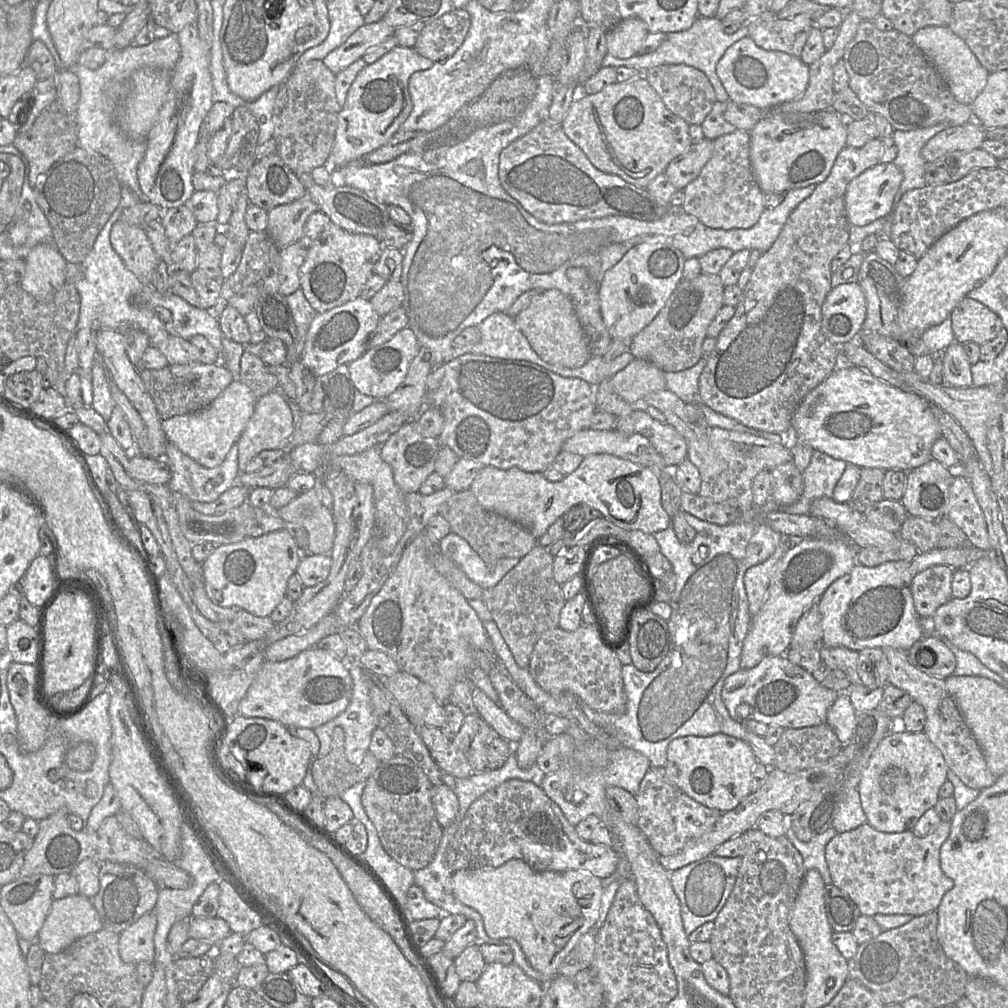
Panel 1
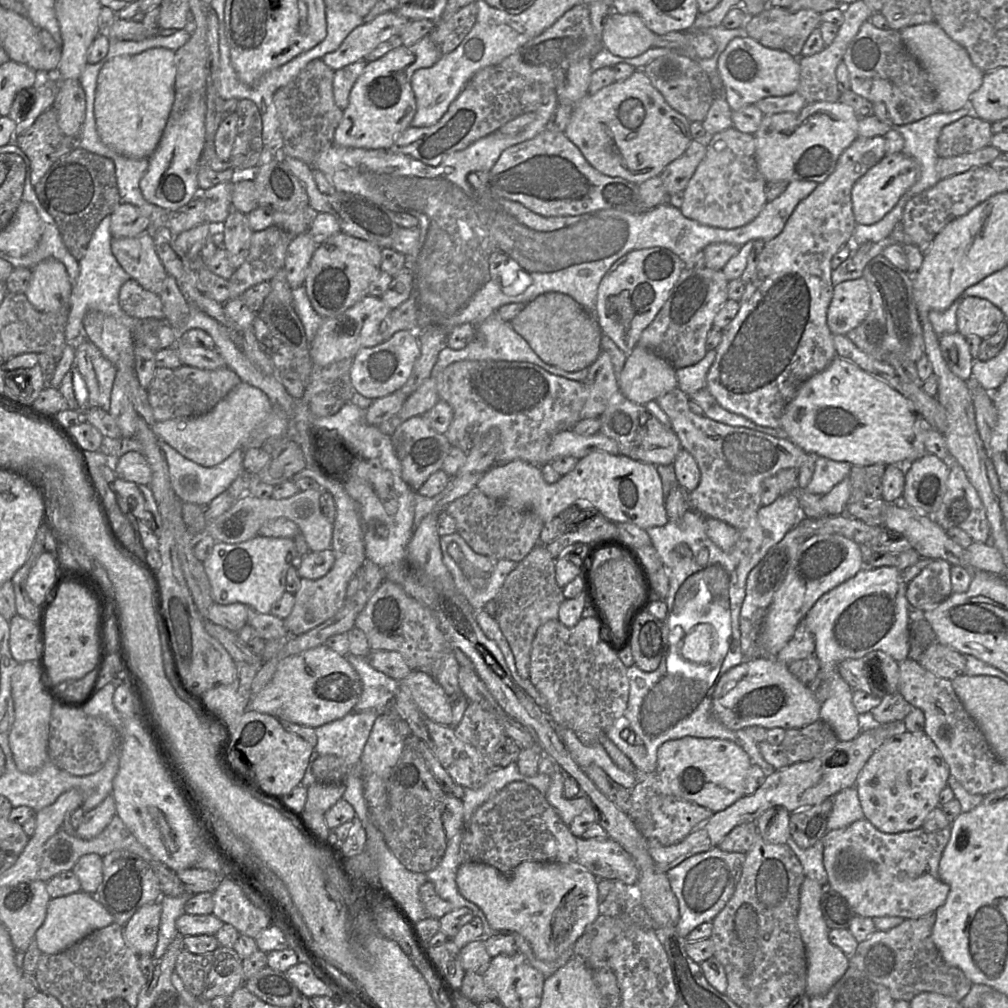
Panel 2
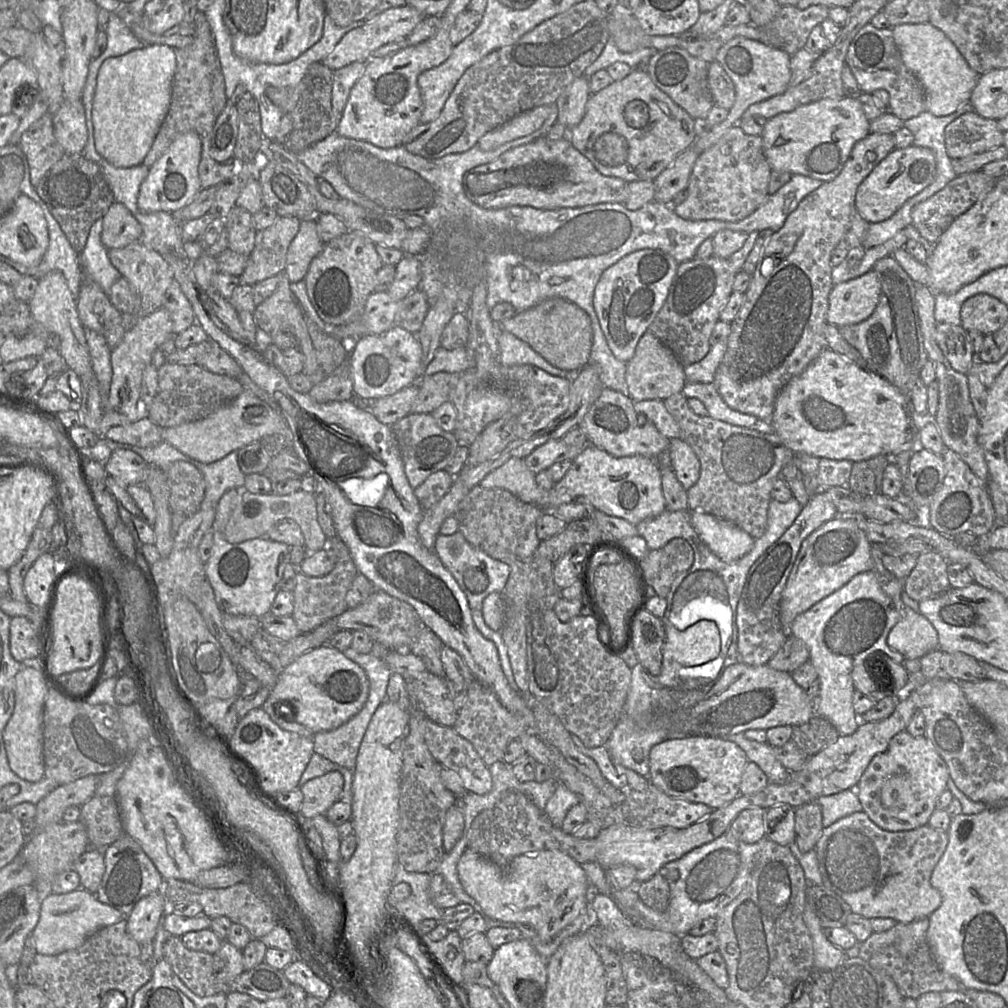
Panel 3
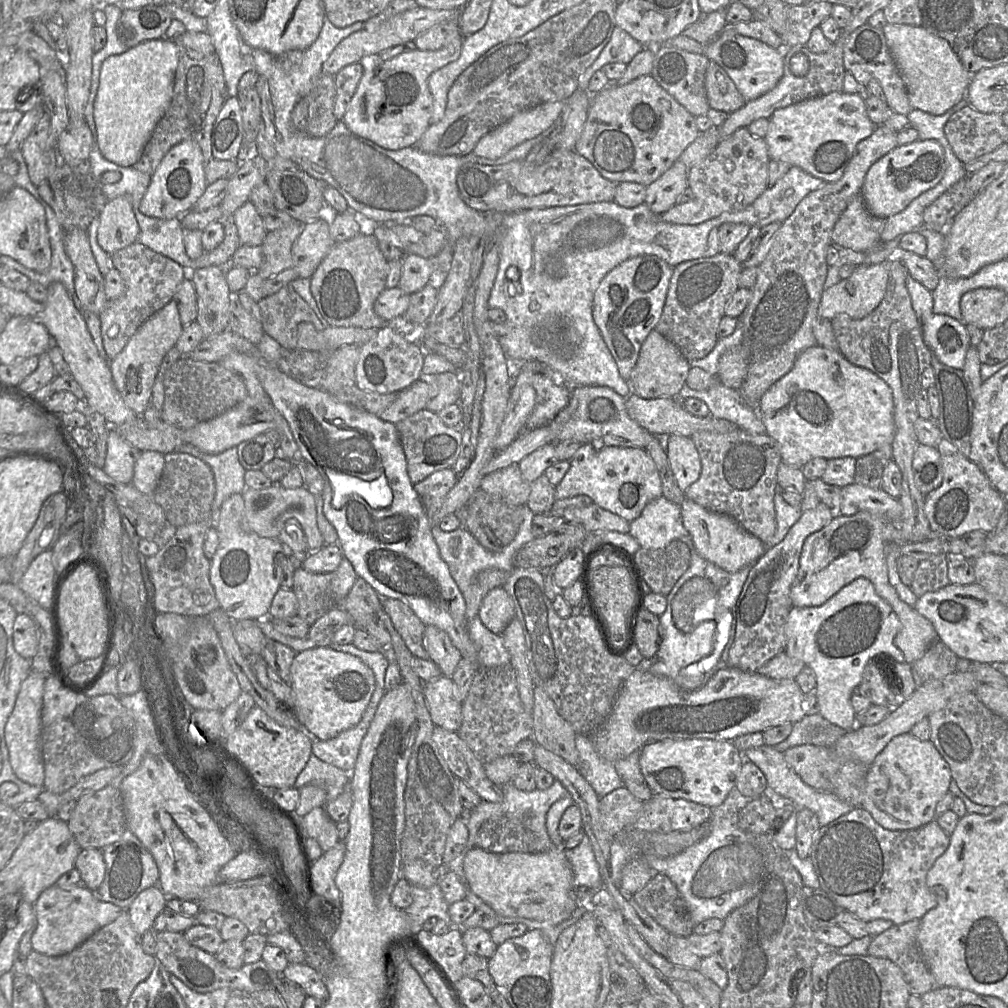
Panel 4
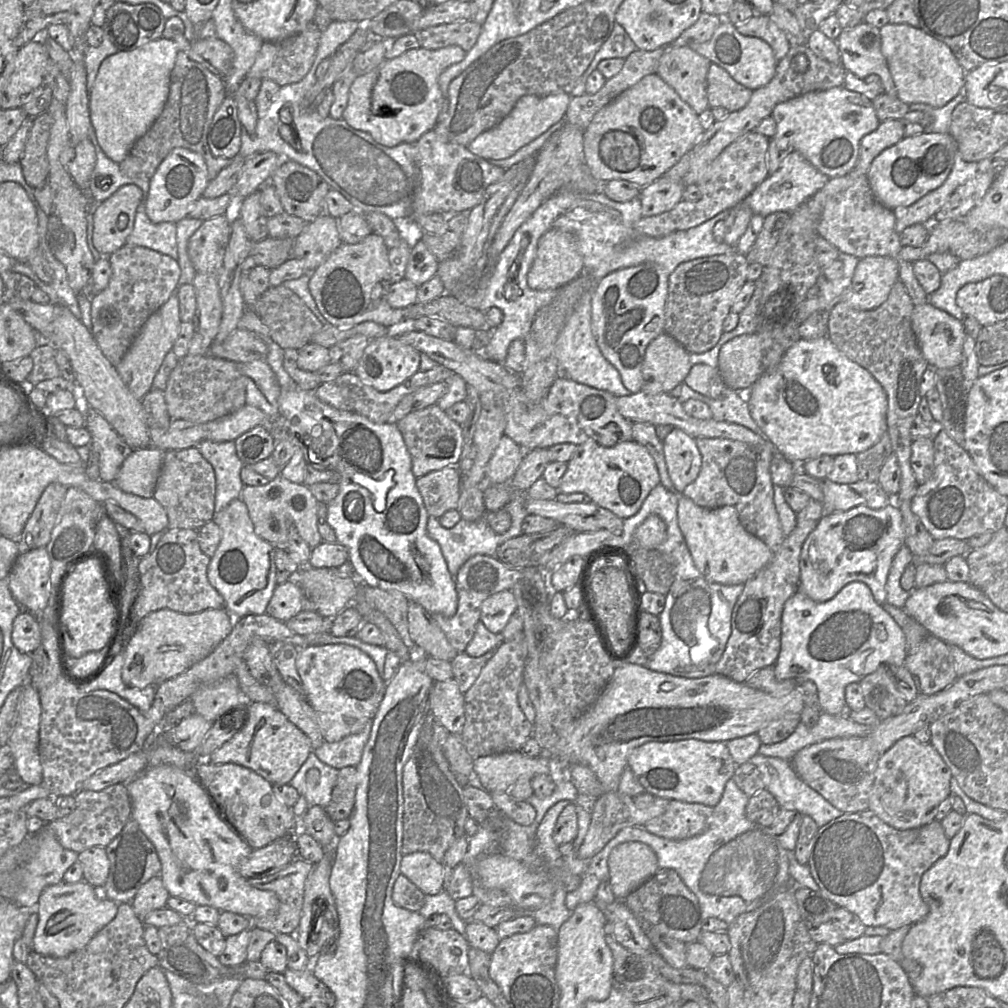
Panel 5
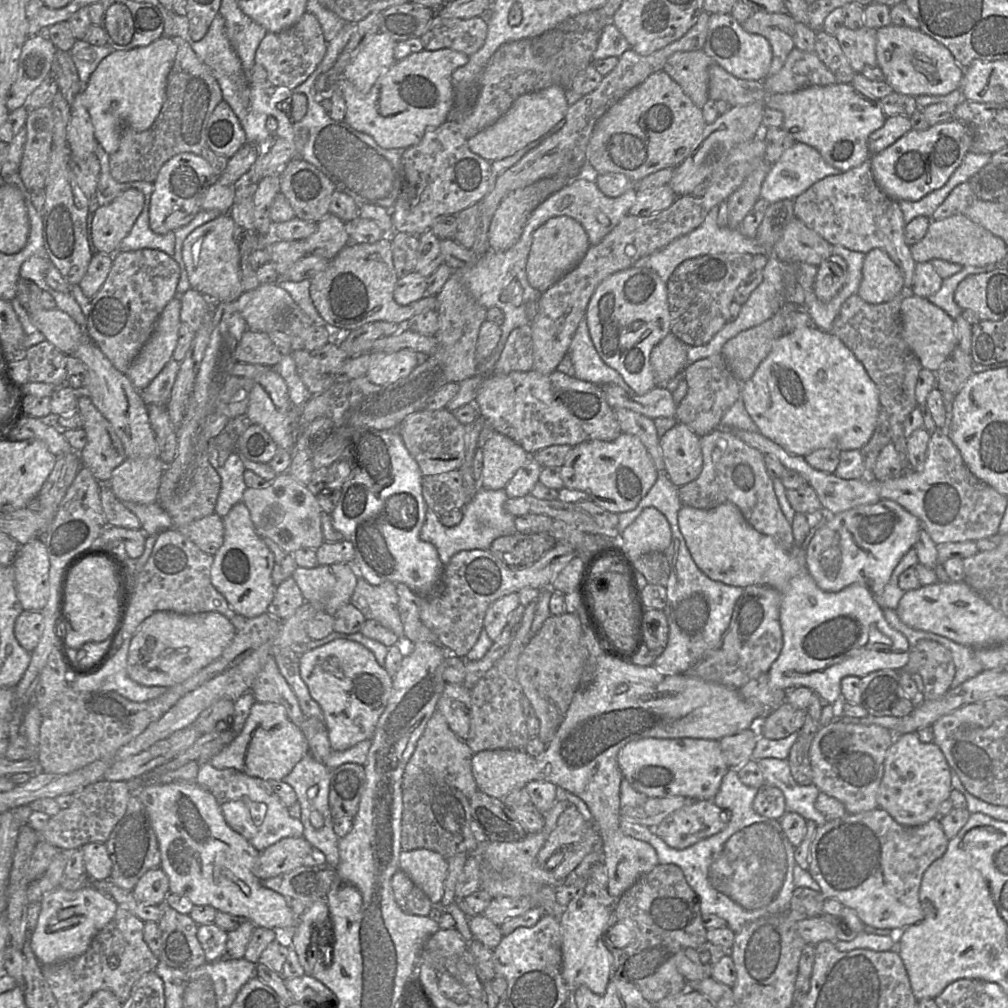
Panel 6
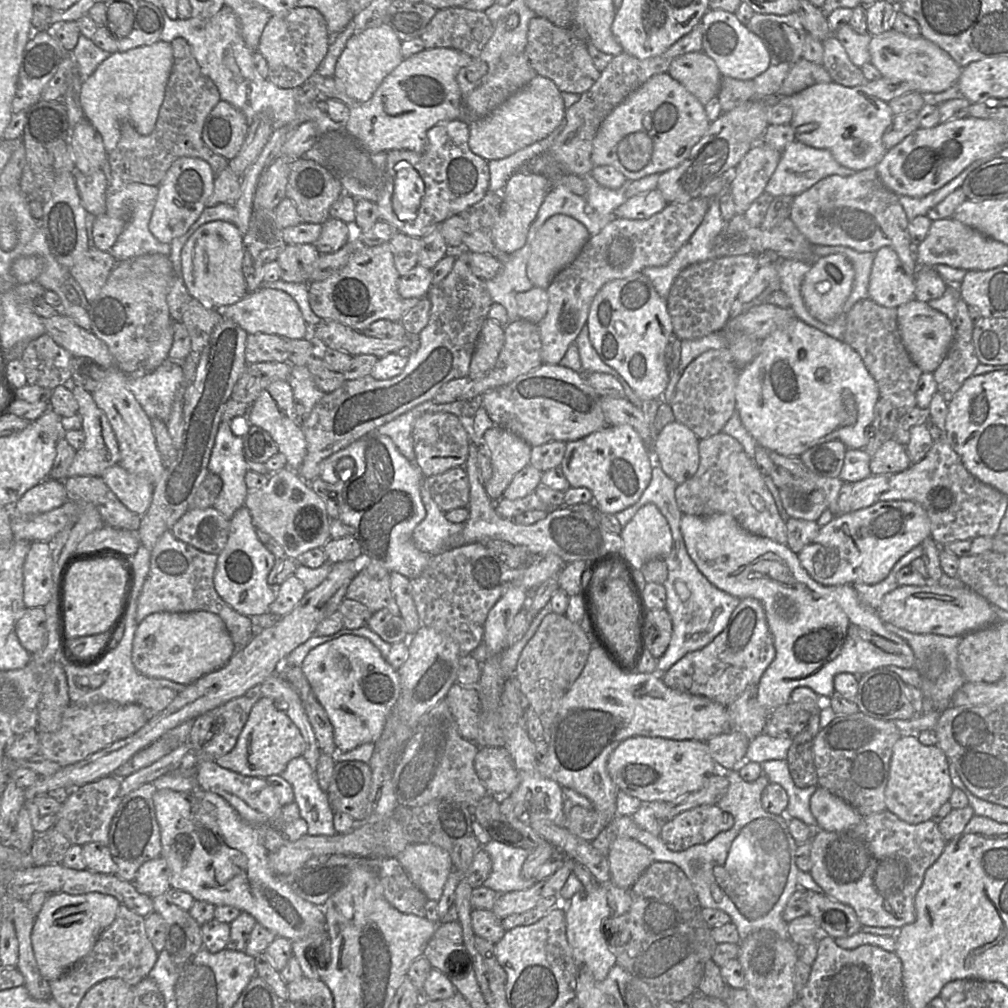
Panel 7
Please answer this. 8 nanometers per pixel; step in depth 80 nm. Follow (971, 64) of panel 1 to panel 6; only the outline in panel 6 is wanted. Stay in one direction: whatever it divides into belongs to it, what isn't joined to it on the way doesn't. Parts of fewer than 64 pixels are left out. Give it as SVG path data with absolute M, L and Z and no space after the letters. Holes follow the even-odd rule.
M890 24L876 32L877 66L894 92L917 97L919 95L946 95L960 88L964 69L944 45L920 29Z

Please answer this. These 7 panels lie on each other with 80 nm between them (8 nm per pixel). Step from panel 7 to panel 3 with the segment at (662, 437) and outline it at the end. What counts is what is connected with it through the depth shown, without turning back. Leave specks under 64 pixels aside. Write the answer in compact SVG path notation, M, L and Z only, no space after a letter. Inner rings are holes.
M670 440L668 454L671 467L683 488L688 491L700 477L700 461L694 450L684 440Z

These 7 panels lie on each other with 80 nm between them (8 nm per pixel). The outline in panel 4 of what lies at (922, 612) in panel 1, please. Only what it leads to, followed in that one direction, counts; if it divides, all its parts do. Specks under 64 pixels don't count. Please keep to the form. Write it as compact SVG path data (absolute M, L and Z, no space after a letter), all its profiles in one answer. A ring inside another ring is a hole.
M940 554L919 562L909 586L917 598L936 592L950 584L948 577L948 555Z

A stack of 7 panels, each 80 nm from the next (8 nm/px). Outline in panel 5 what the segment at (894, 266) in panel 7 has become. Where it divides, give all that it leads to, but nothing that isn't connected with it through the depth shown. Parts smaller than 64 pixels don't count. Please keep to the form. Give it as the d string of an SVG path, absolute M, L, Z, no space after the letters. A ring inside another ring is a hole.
M868 256L860 259L851 284L840 295L840 302L856 310L873 310L888 298L899 279L899 259Z

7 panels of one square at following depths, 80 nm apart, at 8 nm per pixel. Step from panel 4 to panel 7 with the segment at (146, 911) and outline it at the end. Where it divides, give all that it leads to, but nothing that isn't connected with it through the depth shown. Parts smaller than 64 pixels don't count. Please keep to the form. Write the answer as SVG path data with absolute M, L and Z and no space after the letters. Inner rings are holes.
M162 856L143 863L133 881L136 890L151 898L170 889L170 869Z

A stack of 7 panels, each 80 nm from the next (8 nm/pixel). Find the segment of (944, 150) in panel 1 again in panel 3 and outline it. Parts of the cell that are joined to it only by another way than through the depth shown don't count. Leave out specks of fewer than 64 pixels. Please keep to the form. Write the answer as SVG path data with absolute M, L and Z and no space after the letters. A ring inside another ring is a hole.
M974 110L965 112L950 122L944 132L947 155L951 159L966 158L1003 145L1005 131L999 128L998 120L980 116Z

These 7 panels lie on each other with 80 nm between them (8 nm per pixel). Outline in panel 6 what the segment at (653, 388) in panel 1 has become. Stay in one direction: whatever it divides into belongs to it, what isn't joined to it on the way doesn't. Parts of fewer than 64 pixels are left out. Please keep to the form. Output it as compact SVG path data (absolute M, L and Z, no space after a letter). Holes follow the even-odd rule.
M671 332L650 353L650 364L656 387L667 384L687 367L688 346Z

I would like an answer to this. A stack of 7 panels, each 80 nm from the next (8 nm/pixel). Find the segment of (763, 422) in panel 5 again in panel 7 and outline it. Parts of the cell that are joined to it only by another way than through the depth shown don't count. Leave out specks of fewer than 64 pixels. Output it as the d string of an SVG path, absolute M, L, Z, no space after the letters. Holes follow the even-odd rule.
M797 318L761 341L757 356L738 371L735 397L741 422L759 446L800 457L809 448L833 439L840 440L848 449L864 449L880 395L876 381L856 350Z

